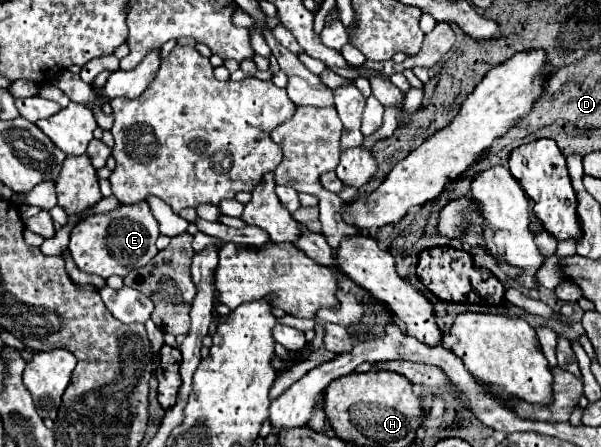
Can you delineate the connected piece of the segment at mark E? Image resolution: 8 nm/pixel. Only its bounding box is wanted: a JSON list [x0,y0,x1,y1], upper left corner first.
[69,202,159,278]

